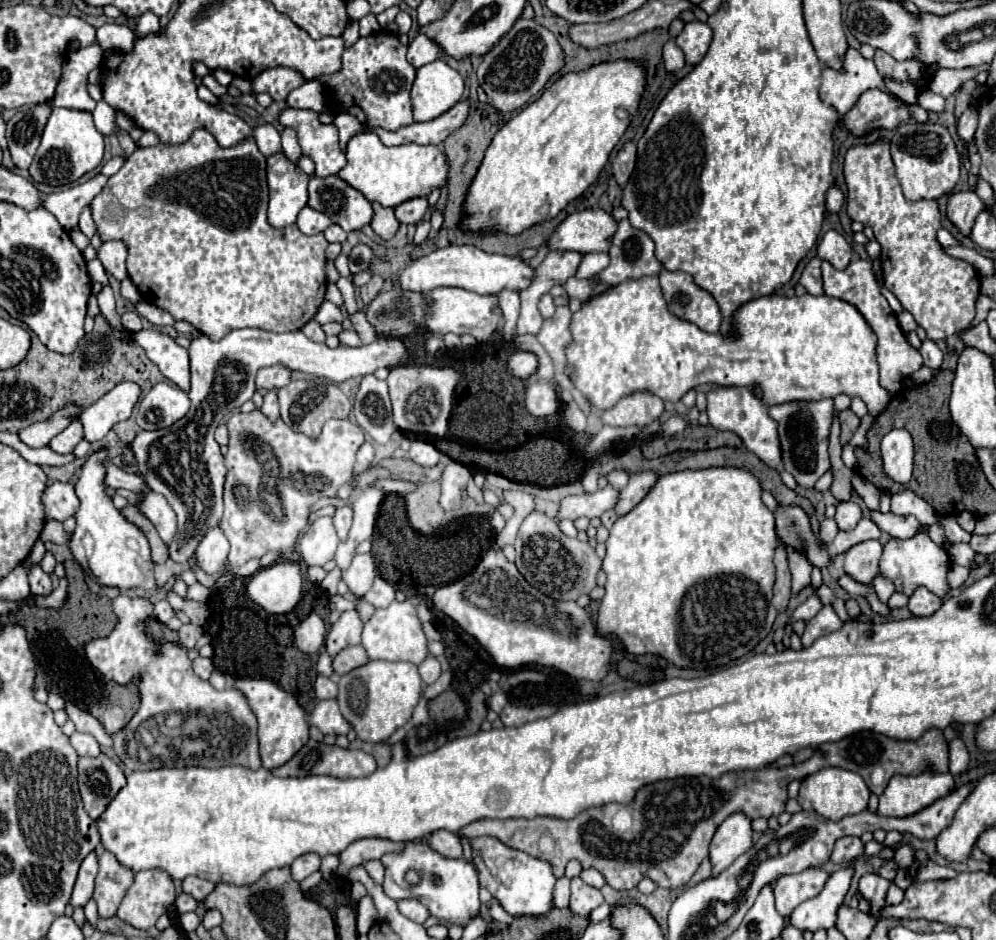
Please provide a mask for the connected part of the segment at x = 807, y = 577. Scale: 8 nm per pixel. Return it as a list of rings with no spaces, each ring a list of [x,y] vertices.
[[[787,549],[789,555],[789,569],[793,577],[793,595],[797,595],[801,589],[805,589],[811,583],[811,565],[801,557],[801,553],[793,553],[793,549]]]

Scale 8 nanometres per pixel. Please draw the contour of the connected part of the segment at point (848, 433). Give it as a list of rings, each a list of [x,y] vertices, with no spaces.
[[[851,409],[839,411],[837,417],[839,417],[839,423],[841,423],[841,445],[845,445],[853,437],[853,433],[855,433],[855,429],[859,425],[859,417]]]

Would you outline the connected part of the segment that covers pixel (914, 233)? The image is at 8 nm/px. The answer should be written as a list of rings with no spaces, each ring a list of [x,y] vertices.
[[[889,143],[853,147],[845,155],[847,181],[847,213],[853,221],[871,227],[881,243],[881,267],[885,287],[901,301],[915,321],[927,331],[931,341],[947,339],[963,331],[975,317],[975,301],[979,297],[977,271],[943,253],[935,239],[941,227],[937,201],[907,201],[895,177],[895,167],[889,153]]]

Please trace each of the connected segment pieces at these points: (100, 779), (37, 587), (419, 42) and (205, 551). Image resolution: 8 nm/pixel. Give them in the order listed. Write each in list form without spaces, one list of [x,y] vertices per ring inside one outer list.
[[[105,753],[79,759],[79,793],[83,807],[93,821],[99,821],[111,799],[125,787],[125,775]]]
[[[39,565],[31,567],[31,571],[29,571],[29,585],[31,585],[31,593],[33,595],[49,595],[53,591],[51,577]]]
[[[415,37],[409,43],[409,51],[407,51],[407,61],[419,69],[431,61],[435,61],[439,55],[437,45],[433,45],[433,41],[425,41],[425,37]]]
[[[213,527],[207,531],[207,535],[201,539],[197,547],[197,565],[199,569],[207,573],[215,573],[221,569],[223,561],[229,553],[229,541],[223,535],[221,527]]]

